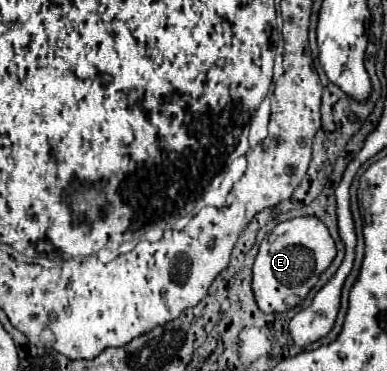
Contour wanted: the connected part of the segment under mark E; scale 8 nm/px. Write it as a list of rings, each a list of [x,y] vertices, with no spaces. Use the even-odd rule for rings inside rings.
[[[301,216],[277,224],[261,242],[253,264],[253,292],[257,306],[269,314],[285,312],[301,304],[335,256],[335,242],[317,216]]]

